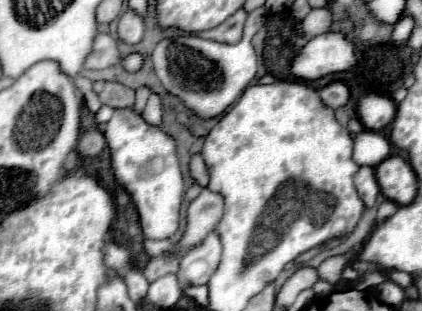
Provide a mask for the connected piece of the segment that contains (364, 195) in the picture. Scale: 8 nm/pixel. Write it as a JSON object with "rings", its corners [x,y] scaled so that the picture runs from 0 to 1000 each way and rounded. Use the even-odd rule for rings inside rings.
{"rings":[[[872,531],[853,537],[853,550],[839,569],[839,595],[848,608],[853,640],[863,640],[867,666],[882,666],[891,646],[891,627],[900,621],[900,601],[896,601],[896,582],[886,563],[886,537],[872,537]]]}

